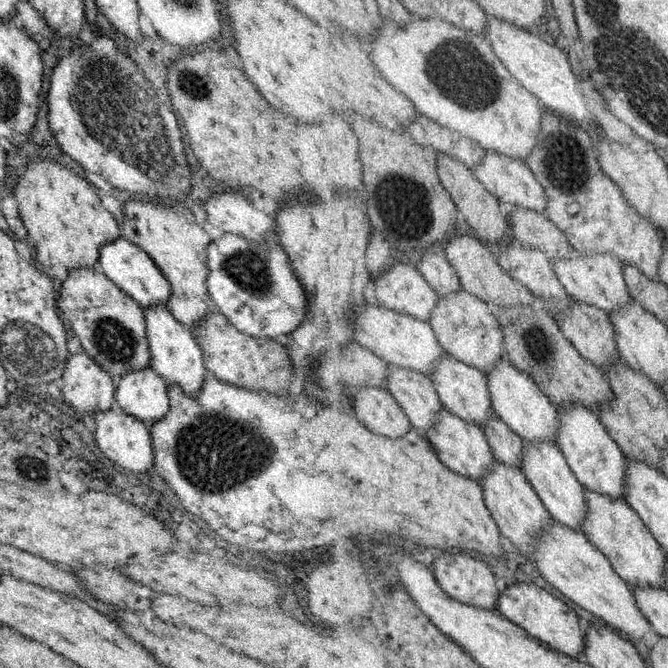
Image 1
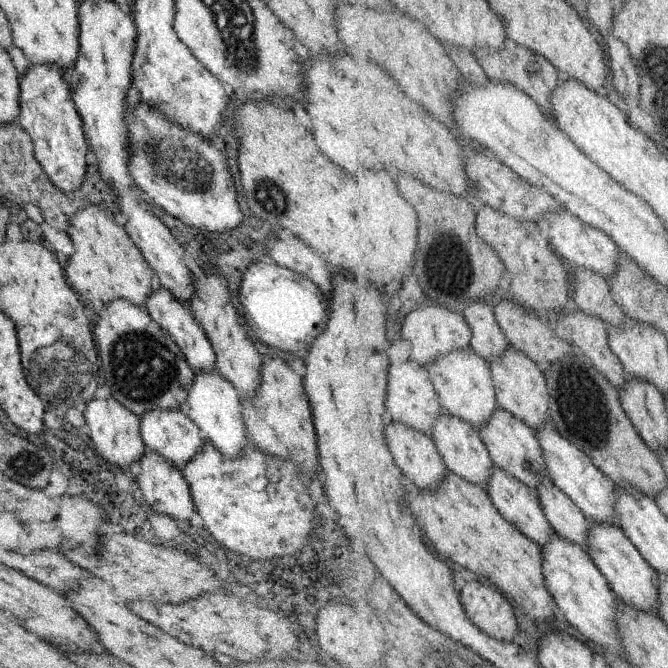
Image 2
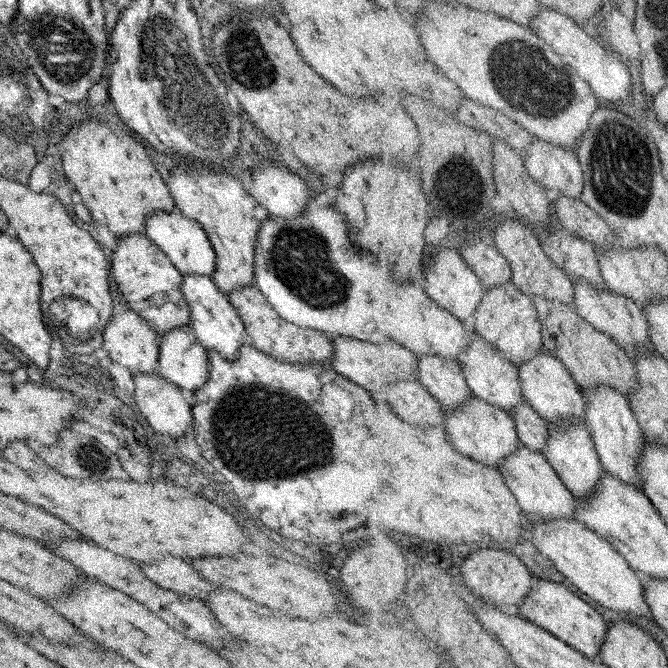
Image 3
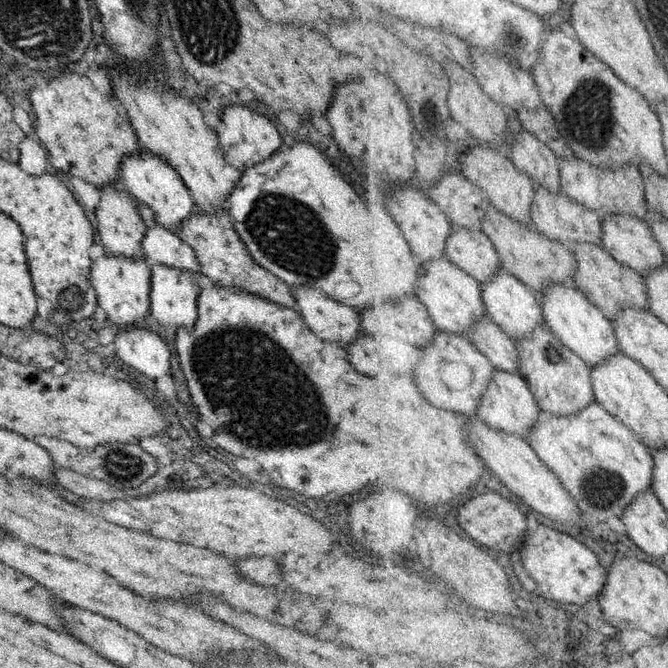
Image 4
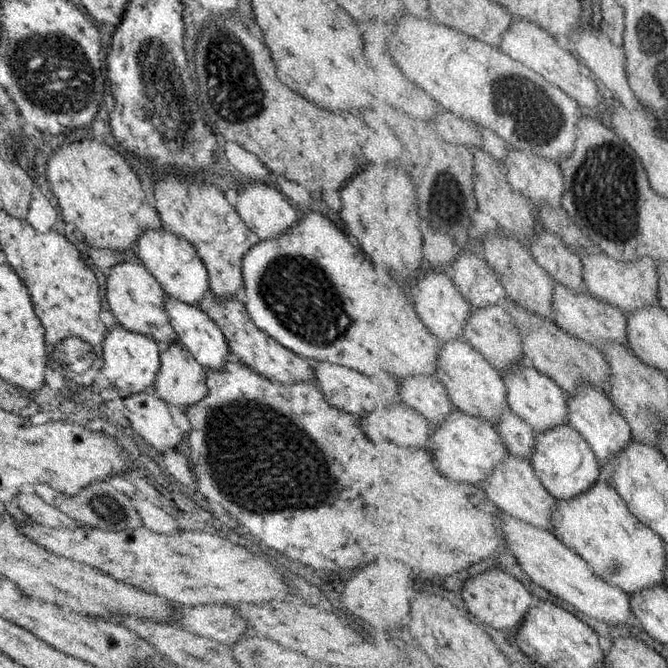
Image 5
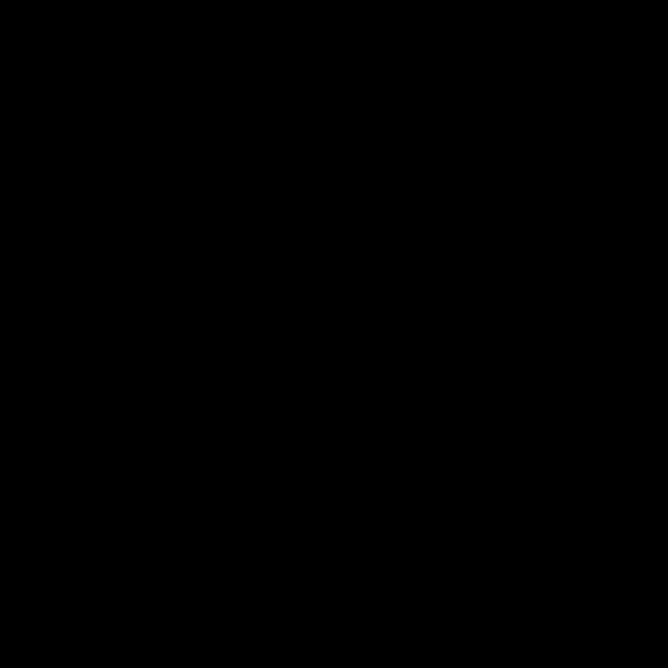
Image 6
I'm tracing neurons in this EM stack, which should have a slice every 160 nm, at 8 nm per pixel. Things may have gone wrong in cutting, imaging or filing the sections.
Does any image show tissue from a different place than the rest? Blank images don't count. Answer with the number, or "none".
none

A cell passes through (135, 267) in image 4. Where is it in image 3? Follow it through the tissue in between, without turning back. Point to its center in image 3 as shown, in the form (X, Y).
(130, 341)

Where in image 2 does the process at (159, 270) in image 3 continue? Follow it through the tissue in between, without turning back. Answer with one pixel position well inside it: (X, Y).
(141, 363)

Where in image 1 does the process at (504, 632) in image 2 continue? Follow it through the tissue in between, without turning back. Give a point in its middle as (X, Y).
(470, 580)

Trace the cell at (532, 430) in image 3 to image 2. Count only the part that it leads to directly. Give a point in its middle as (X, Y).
(567, 519)

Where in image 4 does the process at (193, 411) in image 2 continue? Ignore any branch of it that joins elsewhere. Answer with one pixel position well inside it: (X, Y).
(158, 245)

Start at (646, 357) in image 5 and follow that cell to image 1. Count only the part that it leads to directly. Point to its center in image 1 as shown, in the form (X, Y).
(645, 341)

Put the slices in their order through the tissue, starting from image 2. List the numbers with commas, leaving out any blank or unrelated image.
2, 1, 3, 5, 4

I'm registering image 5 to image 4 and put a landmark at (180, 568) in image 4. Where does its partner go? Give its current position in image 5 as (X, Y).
(172, 621)

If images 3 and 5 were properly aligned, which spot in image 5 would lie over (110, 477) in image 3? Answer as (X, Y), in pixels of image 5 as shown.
(112, 520)

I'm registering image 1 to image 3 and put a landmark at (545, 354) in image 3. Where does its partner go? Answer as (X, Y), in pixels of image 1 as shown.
(498, 346)

